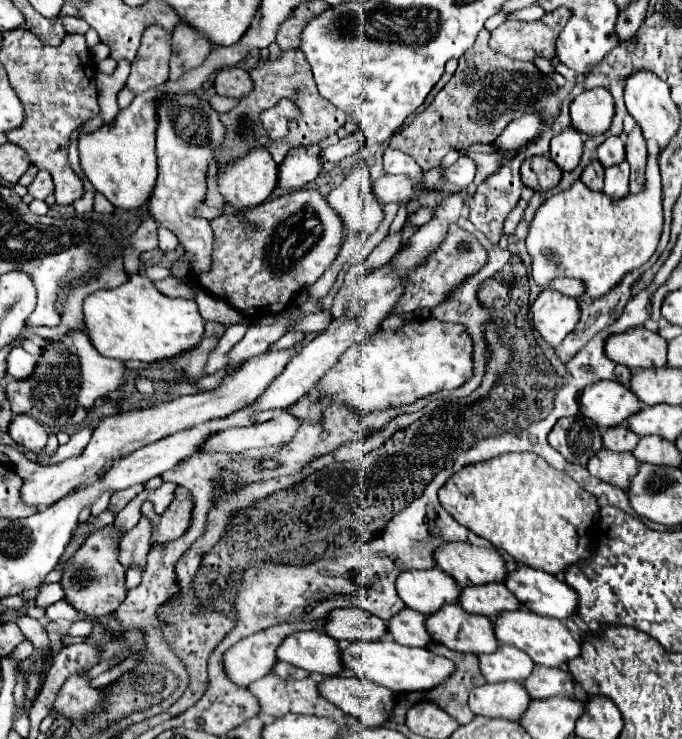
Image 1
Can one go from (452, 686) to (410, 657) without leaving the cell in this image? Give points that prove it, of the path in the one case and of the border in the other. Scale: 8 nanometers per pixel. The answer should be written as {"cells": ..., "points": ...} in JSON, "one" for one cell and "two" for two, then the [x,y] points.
{"cells":"two","points":[[399,695],[431,690],[435,685],[441,684],[448,676],[454,673],[454,663],[443,656],[430,652],[428,647]]}

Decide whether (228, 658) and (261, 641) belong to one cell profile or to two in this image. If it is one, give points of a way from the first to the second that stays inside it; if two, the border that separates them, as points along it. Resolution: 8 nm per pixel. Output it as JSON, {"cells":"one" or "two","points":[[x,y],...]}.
{"cells":"one","points":[[247,644]]}

